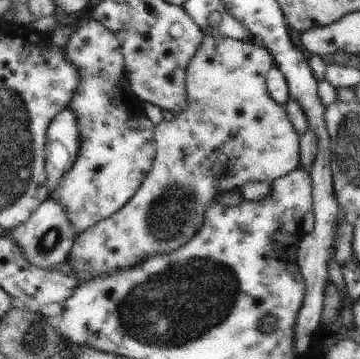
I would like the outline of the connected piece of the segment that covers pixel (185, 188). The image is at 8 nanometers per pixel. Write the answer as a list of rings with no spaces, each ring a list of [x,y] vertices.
[[[204,34],[204,38],[201,40],[197,51],[195,51],[194,56],[191,57],[187,64],[185,74],[187,107],[172,120],[164,119],[154,127],[156,154],[147,177],[137,188],[133,197],[116,214],[100,221],[96,226],[86,229],[75,238],[75,243],[68,255],[68,265],[76,273],[78,285],[107,274],[118,274],[120,270],[130,270],[132,266],[139,265],[140,262],[144,262],[147,258],[154,255],[172,254],[175,250],[187,245],[187,242],[190,242],[191,238],[195,237],[195,234],[202,226],[208,206],[217,203],[215,199],[217,199],[220,193],[239,189],[247,182],[269,182],[271,184],[277,178],[283,177],[298,168],[300,162],[300,137],[289,119],[287,119],[286,111],[271,99],[266,86],[266,75],[274,65],[274,59],[270,51],[257,40],[244,42],[223,36]]]

